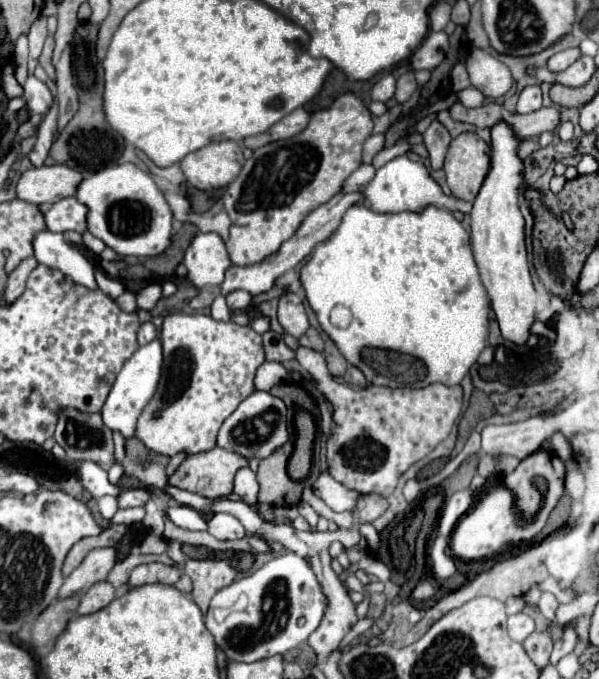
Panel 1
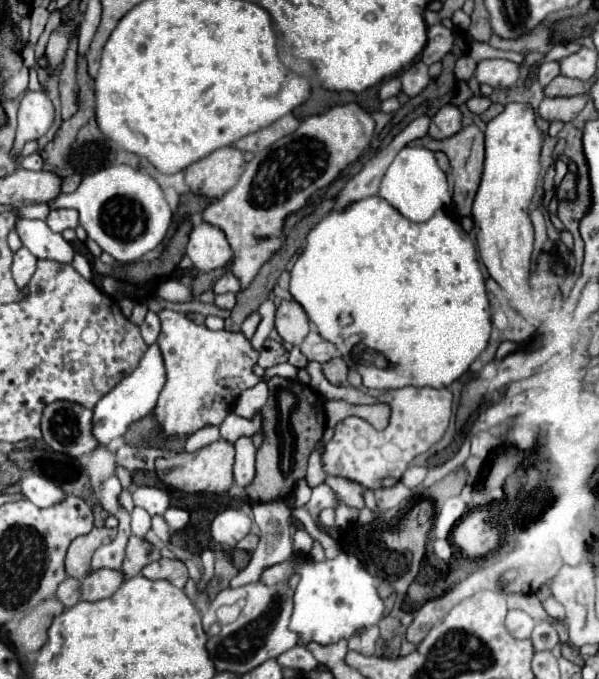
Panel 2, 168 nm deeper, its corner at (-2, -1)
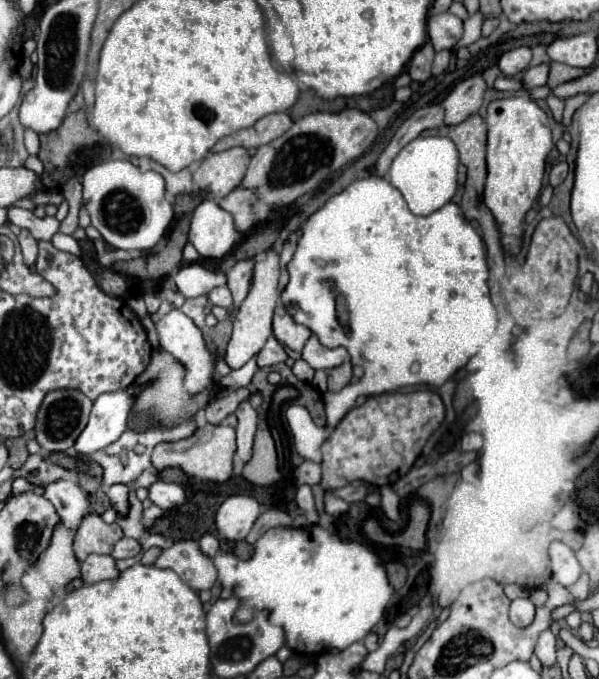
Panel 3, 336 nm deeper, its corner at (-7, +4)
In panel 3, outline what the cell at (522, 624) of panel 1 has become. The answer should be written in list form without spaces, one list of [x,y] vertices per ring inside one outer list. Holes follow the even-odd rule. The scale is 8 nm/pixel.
[[[514,599],[510,605],[510,621],[516,627],[528,627],[534,621],[536,607],[530,599]]]

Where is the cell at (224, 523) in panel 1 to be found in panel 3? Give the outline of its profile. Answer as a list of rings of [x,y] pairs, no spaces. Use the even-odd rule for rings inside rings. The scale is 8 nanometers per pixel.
[[[248,495],[228,497],[216,511],[218,533],[228,541],[242,541],[258,519],[258,501]]]

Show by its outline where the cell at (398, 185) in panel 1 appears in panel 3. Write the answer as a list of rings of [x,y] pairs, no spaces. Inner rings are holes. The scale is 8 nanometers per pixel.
[[[416,137],[392,161],[386,179],[402,193],[414,215],[430,215],[444,207],[456,193],[458,151],[448,137]]]

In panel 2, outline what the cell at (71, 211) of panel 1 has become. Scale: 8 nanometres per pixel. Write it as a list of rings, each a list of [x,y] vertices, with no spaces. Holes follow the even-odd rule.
[[[51,210],[47,216],[47,224],[53,232],[63,232],[67,228],[77,228],[79,216],[75,210]]]

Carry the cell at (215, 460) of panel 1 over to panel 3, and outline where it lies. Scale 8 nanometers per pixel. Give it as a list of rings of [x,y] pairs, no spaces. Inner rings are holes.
[[[206,425],[194,433],[194,437],[182,443],[160,443],[152,453],[152,463],[158,471],[166,467],[180,467],[188,477],[196,477],[202,481],[224,483],[232,475],[232,457],[236,453],[236,431],[226,425]]]

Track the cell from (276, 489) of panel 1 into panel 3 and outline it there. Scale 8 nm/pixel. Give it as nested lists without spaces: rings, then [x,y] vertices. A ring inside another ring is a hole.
[[[262,415],[260,419],[256,441],[254,441],[254,455],[250,463],[244,465],[242,477],[254,485],[272,485],[280,479],[278,455],[276,455],[274,439],[266,423],[266,415]]]

